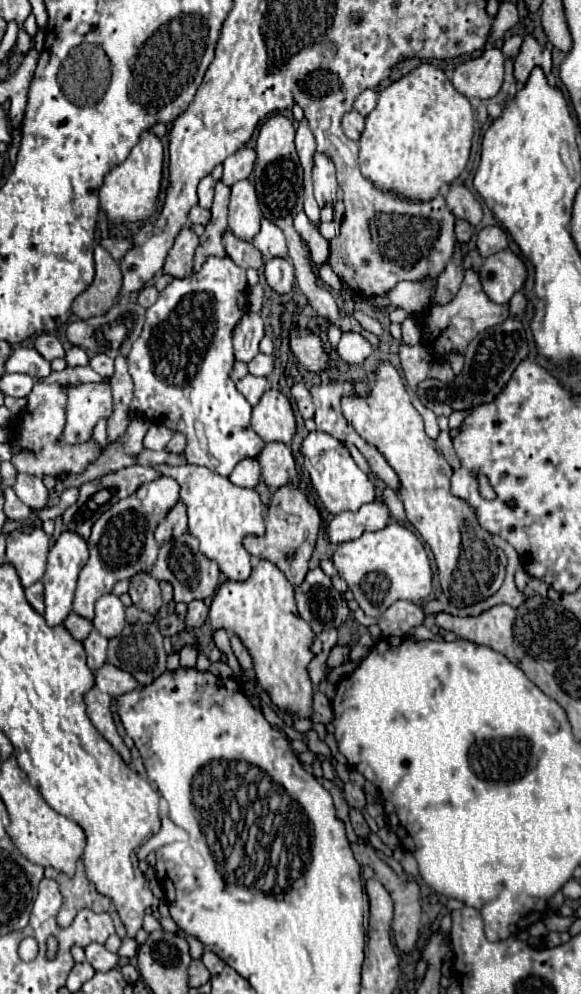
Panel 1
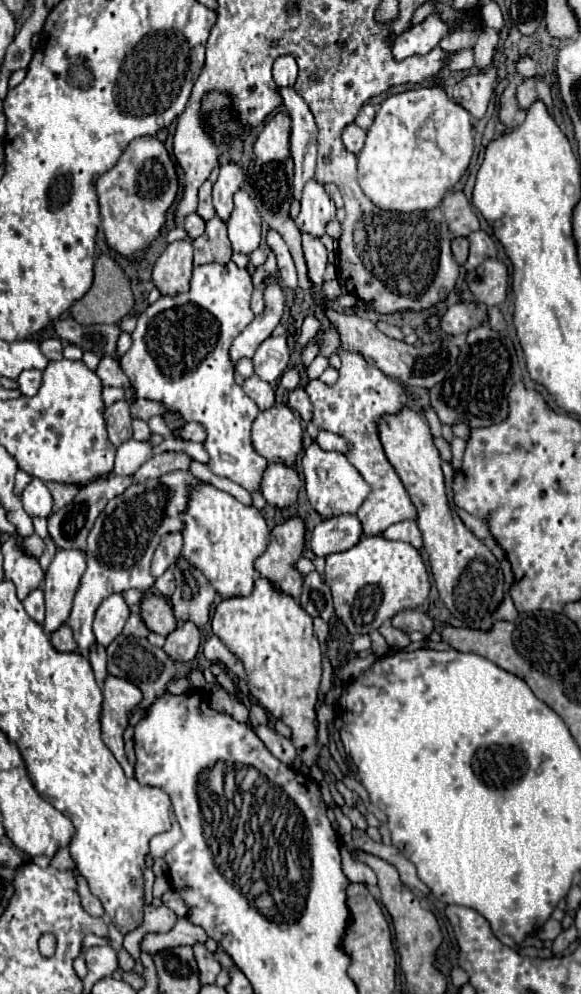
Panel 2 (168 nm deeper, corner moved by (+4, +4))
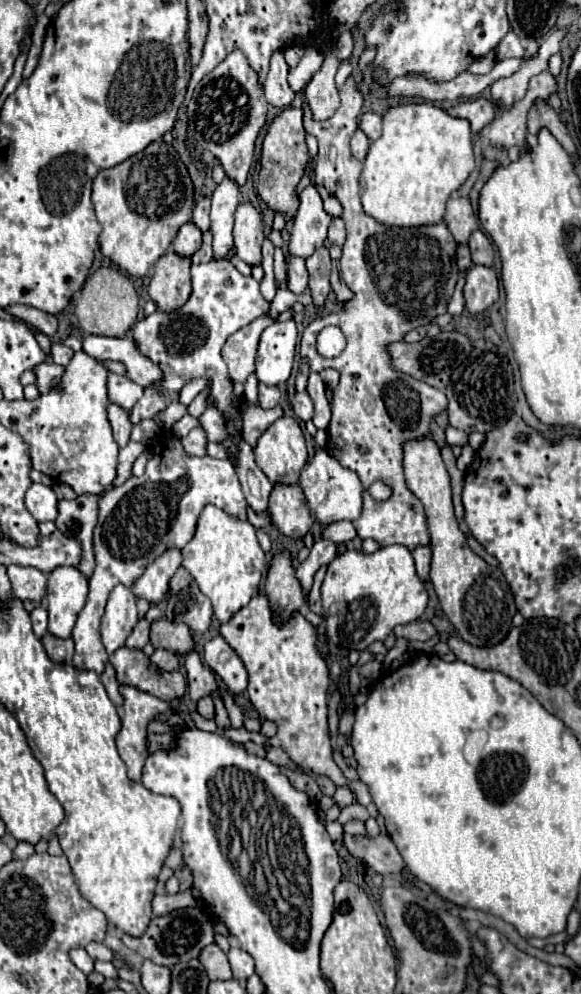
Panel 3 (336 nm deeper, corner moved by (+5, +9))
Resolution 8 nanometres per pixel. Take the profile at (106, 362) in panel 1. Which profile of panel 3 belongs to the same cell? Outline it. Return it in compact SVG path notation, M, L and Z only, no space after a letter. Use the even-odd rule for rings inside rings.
M110 373L108 377L108 397L110 403L130 411L134 407L134 401L138 401L138 397L142 397L142 387L136 385L134 381L130 381L128 377L120 377L116 373Z

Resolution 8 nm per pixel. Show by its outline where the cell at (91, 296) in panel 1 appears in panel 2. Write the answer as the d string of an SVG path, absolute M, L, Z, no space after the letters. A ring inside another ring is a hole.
M101 254L95 260L95 280L89 292L71 306L71 316L87 326L91 322L119 322L125 314L133 310L133 294L129 288L129 278L121 270L121 266L107 254Z

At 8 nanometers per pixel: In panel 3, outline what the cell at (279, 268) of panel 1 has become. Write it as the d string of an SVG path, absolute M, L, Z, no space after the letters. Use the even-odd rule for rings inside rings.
M262 315L256 321L252 321L248 327L242 327L228 337L222 349L222 357L228 365L228 377L232 381L240 381L244 385L246 379L254 373L254 357L256 357L258 341L262 331L270 323L272 319L268 315Z

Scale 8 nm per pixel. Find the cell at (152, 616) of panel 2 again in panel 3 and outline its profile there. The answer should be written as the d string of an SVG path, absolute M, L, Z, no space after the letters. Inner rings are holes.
M166 619L152 623L150 643L154 645L154 649L168 649L168 651L174 651L180 657L188 655L194 649L194 639L192 639L190 627L170 623Z

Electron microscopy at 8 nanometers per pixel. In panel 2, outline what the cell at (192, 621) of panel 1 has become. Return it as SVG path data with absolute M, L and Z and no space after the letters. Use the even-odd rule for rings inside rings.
M187 620L183 626L177 626L169 636L167 642L163 646L163 650L173 658L173 660L181 660L181 662L189 662L193 660L193 656L197 654L201 642L201 634L199 628Z

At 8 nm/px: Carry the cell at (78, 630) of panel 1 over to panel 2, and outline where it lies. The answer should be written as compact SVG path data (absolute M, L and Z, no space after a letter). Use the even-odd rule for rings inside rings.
M63 624L59 630L55 630L53 634L51 634L51 642L53 642L53 646L57 648L57 650L63 650L63 652L67 652L67 650L77 650L77 642L75 642L75 638L73 638L73 630L69 628L69 624Z

